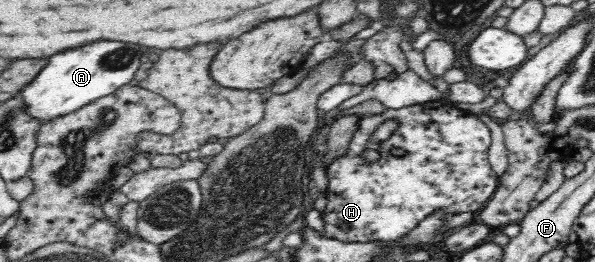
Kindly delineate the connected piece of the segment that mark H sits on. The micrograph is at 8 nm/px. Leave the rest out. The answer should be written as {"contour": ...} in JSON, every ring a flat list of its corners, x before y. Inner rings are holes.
{"contour":[[447,100,409,105,398,111,385,108,380,113,359,115,357,129,348,145,348,155,331,163,326,169,328,186,325,196,328,203,322,213,325,228,330,237,343,242,395,242,407,237,413,229,419,227,421,221,435,213,442,213,445,221,465,211,478,213,495,193,499,181,499,176,488,162,491,142,489,128,482,121,477,120,473,113,461,110],[389,117,400,119,399,130,380,144,369,142,373,130],[367,149,379,152,381,159,372,164,365,162,359,154],[393,149,401,149,405,155,394,155]]}

